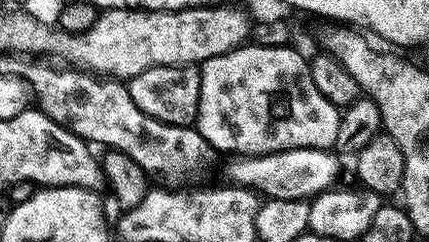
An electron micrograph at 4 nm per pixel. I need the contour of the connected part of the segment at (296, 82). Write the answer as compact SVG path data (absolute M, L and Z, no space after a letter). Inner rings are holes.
M247 42L240 48L234 48L228 54L220 54L208 58L200 65L202 81L200 82L200 106L198 107L198 119L196 127L198 133L206 139L207 145L218 152L230 152L226 154L237 154L240 156L263 156L273 152L283 152L284 150L296 150L297 148L325 148L327 150L334 148L336 142L336 130L340 128L340 109L328 102L320 90L316 90L316 82L312 82L310 73L309 59L304 55L301 56L294 46L283 48L265 48L262 45L253 42Z

